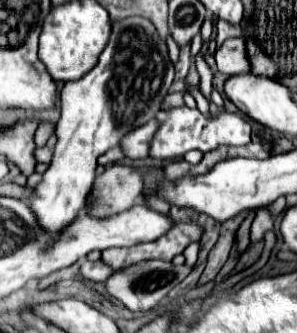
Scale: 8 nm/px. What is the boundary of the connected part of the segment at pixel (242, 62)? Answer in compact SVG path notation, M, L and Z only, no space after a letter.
M227 39L217 51L215 51L217 69L225 75L237 75L247 71L247 53L243 39Z

